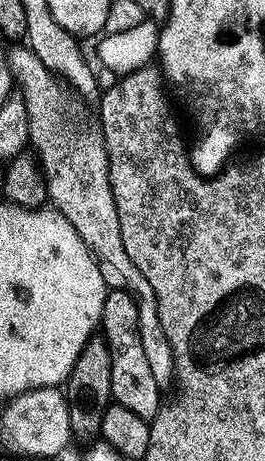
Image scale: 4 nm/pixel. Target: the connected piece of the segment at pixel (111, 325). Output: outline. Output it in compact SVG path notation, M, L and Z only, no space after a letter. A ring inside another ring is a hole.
M111 288L104 299L101 336L108 343L108 355L112 355L112 401L120 407L128 407L140 419L151 422L164 404L163 390L152 376L144 346L140 340L140 311L136 311L136 299L128 291Z

